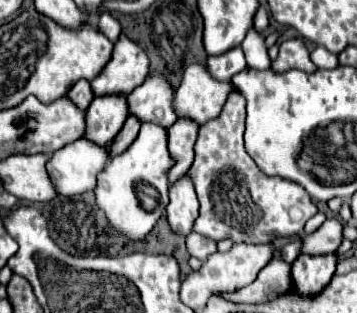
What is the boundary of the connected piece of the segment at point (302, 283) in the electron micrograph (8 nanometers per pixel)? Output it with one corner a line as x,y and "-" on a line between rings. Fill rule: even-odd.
299,255
291,267
291,289
303,297
315,297
335,273
335,255

